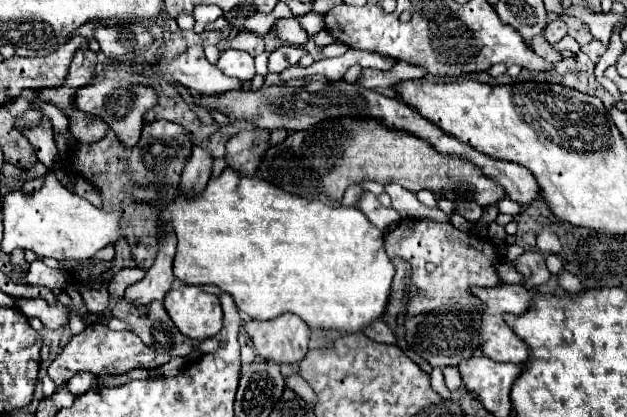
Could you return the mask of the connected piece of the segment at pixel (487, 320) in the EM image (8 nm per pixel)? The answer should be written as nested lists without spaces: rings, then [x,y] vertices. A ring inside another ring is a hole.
[[[497,285],[497,287],[473,287],[471,293],[475,297],[479,297],[483,301],[481,307],[481,329],[479,329],[479,339],[481,339],[481,351],[485,357],[499,361],[499,363],[525,363],[529,357],[529,349],[527,345],[505,325],[503,321],[503,313],[513,313],[513,315],[521,315],[527,311],[529,303],[531,303],[531,293],[521,287],[521,285]]]

